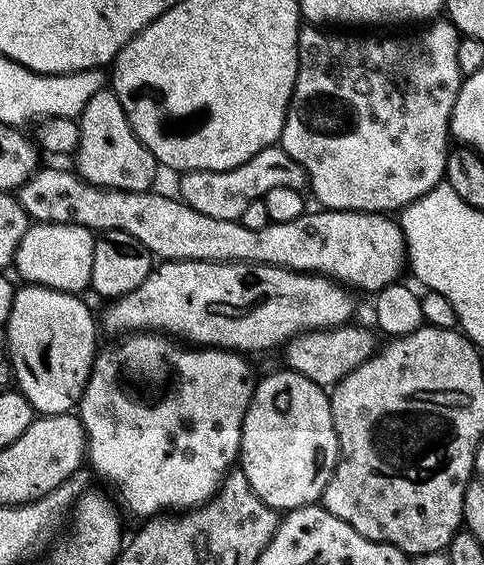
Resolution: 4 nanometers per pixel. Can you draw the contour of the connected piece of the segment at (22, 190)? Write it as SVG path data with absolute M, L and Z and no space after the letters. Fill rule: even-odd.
M39 168L24 183L19 186L16 191L18 203L24 208L24 212L34 222L51 222L52 224L72 224L73 226L83 226L95 232L104 230L119 230L120 232L128 232L128 236L136 236L136 240L140 240L140 244L144 244L144 248L148 248L151 255L158 260L169 260L172 262L252 262L264 266L284 266L287 270L297 270L308 274L324 274L327 278L333 278L335 282L341 282L347 288L358 290L370 290L369 292L377 292L383 290L388 284L399 281L403 277L404 267L408 262L406 252L406 237L402 235L401 225L397 221L394 222L393 217L386 214L364 214L361 210L327 210L325 208L315 209L313 212L307 212L299 216L296 220L288 220L287 222L271 222L269 226L260 228L244 228L244 224L239 220L229 222L228 220L212 220L212 216L204 216L200 212L196 212L191 206L187 206L185 202L177 197L169 198L166 194L154 194L150 190L141 190L140 192L128 192L127 190L106 190L103 186L93 186L88 184L83 178L79 178L73 169L70 170L45 170Z

